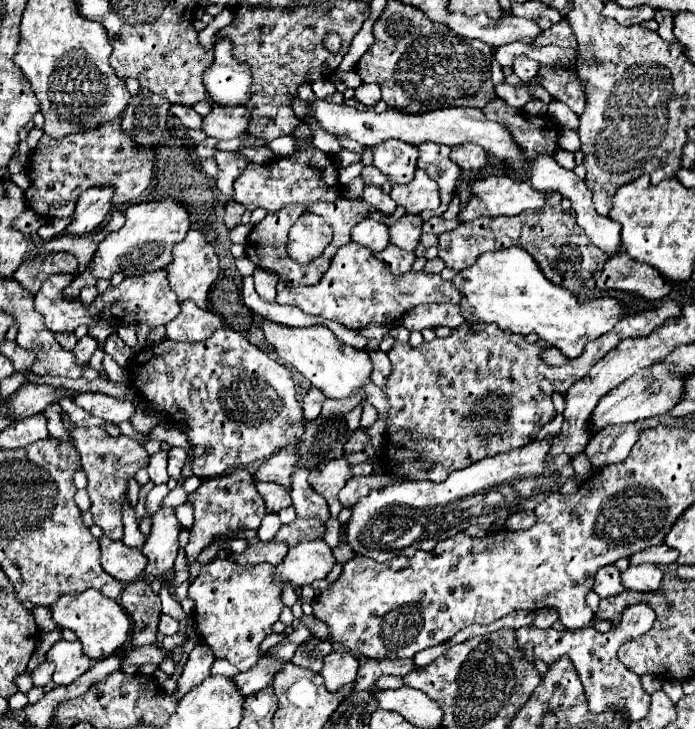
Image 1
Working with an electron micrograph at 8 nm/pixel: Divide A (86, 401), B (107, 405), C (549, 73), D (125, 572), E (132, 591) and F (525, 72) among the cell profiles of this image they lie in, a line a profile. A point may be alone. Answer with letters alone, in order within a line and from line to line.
A B
C
D
E
F

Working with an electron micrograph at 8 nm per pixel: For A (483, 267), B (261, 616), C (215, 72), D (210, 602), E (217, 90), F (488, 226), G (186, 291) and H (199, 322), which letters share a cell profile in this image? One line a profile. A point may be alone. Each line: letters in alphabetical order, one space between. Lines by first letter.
A
B D
C E
F
G
H

